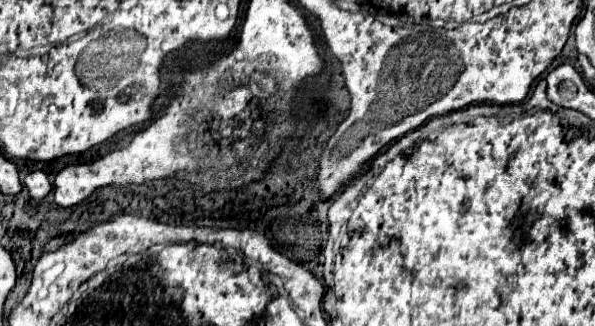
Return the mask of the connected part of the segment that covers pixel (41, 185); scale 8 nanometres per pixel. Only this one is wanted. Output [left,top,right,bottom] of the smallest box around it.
[24,171,52,199]

